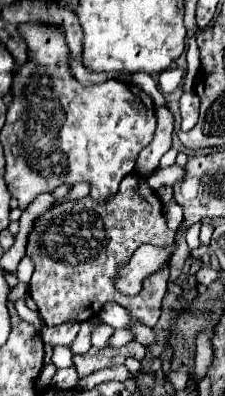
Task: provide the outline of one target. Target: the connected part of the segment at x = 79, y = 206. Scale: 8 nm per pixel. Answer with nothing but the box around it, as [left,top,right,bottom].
[26,173,176,327]

